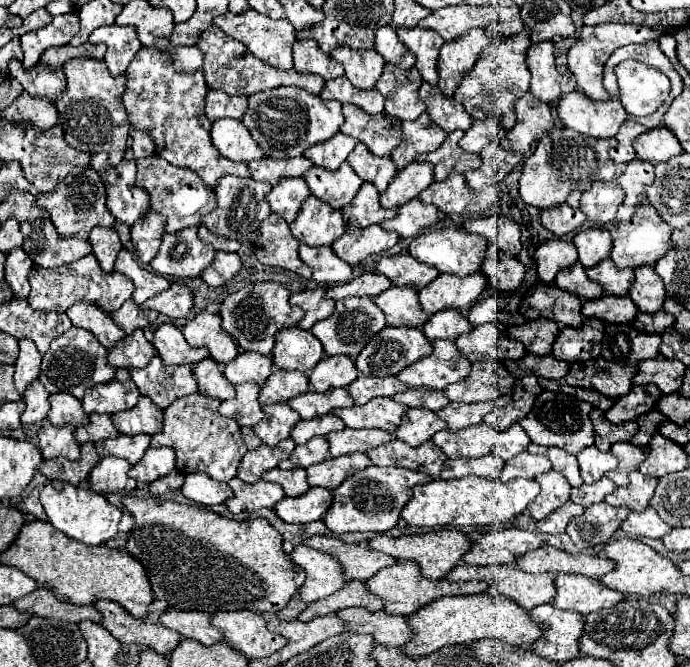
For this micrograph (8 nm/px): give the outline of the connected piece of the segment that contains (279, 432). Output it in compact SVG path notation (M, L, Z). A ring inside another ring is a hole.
M287 402L263 406L263 412L265 412L265 420L255 424L253 430L267 446L275 446L281 440L289 438L291 428L301 420Z

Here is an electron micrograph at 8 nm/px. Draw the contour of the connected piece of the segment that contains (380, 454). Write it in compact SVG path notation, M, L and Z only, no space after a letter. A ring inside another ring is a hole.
M391 440L387 446L379 446L367 452L375 466L401 466L409 470L417 470L429 474L431 478L439 478L447 456L429 440L417 448L401 440Z

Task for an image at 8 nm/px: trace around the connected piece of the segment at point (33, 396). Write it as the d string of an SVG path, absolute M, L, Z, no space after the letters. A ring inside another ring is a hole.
M35 380L27 392L23 394L23 402L27 404L25 412L21 414L23 424L37 424L47 418L47 412L51 410L49 406L49 392L43 388L39 380Z

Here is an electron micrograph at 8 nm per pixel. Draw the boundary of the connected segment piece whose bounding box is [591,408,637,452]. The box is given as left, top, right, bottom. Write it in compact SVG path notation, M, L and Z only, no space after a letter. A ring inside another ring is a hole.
M597 408L591 410L591 422L597 434L595 446L599 450L609 450L611 444L619 442L619 440L631 440L633 434L637 432L637 424L635 422L623 422L623 424L611 424L609 420L605 420L605 414Z

